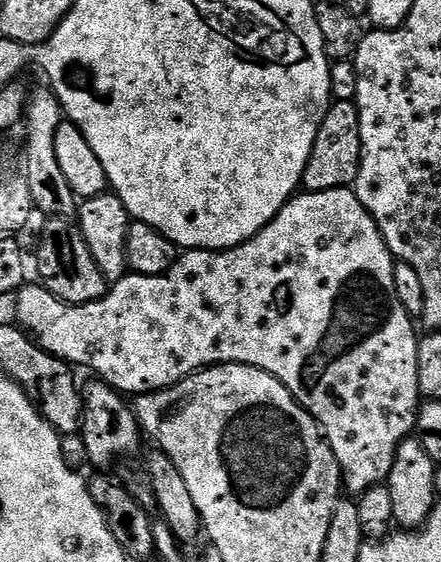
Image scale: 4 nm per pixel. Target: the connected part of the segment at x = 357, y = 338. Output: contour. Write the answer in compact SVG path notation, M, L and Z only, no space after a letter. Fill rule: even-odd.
M347 188L344 190L315 190L313 192L302 192L291 198L290 201L286 203L286 207L282 209L282 211L280 211L280 213L276 215L259 234L252 236L244 244L240 244L232 250L185 251L185 253L179 257L177 264L175 264L167 274L161 274L160 276L144 276L143 274L135 274L133 272L127 273L126 277L113 283L113 285L107 289L103 298L96 300L95 302L80 303L79 306L67 305L64 302L60 302L50 290L46 289L45 286L41 284L35 284L35 286L33 286L33 284L27 284L23 286L16 295L16 301L18 301L18 318L16 318L16 322L23 330L32 335L34 341L37 342L43 350L56 355L58 358L62 358L65 362L70 363L71 367L79 368L78 366L87 366L87 368L94 373L94 376L97 376L101 381L105 382L107 386L113 386L115 390L126 396L157 394L159 390L168 390L171 386L175 386L177 382L184 381L184 379L189 378L191 374L197 374L199 370L207 366L213 366L223 362L235 362L236 364L244 364L245 366L255 366L264 372L268 372L272 376L276 376L276 380L280 380L280 384L284 384L284 388L288 388L288 392L292 392L294 399L296 399L298 403L300 403L302 407L316 419L319 426L322 427L326 435L326 442L332 448L334 458L338 461L340 468L342 469L345 489L349 491L351 495L357 496L363 494L368 488L383 485L383 483L389 479L390 473L392 472L392 464L396 460L396 452L398 451L399 444L411 437L411 435L415 433L418 425L418 411L420 409L420 395L418 392L418 344L420 341L420 334L417 334L417 332L414 331L414 326L416 326L415 319L410 317L410 314L404 308L404 304L400 304L400 296L396 296L396 280L394 279L395 261L396 259L394 255L391 254L390 250L386 247L386 241L383 240L382 233L378 230L378 225L374 223L374 217L366 211L364 204L360 204L360 200L354 195L353 189Z

